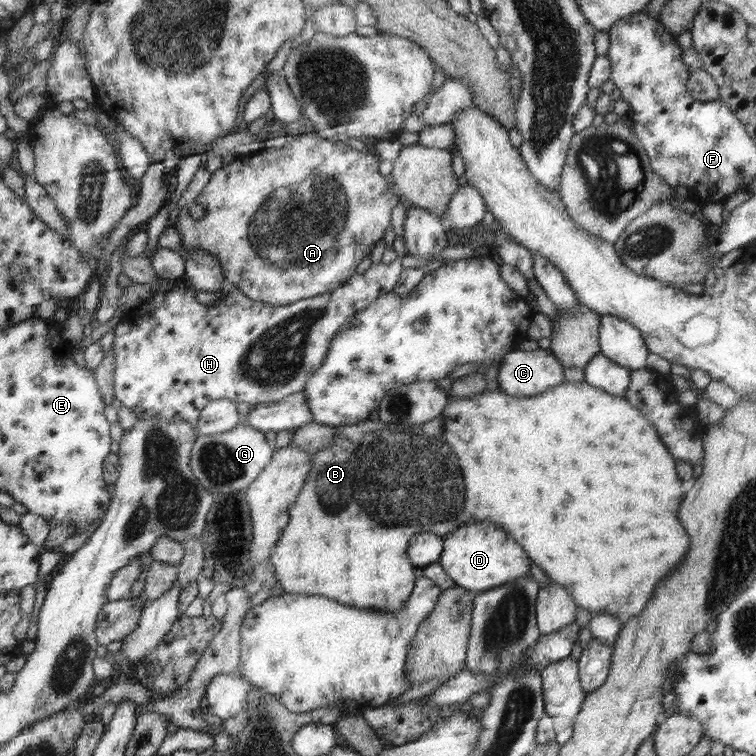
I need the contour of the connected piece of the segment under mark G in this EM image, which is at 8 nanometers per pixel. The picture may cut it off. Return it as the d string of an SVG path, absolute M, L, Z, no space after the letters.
M238 425L228 432L199 435L191 453L191 470L199 484L212 493L243 493L272 461L275 448L270 446L264 433L248 425Z

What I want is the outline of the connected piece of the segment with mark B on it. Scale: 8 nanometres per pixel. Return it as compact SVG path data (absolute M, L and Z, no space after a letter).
M586 381L564 382L531 397L512 397L497 388L468 398L452 397L444 412L427 423L406 425L388 423L380 419L372 420L368 417L356 424L339 426L332 445L314 453L312 468L305 486L300 490L300 498L296 498L291 506L292 526L284 530L284 542L278 542L268 563L272 572L276 573L284 593L324 594L326 598L336 598L336 602L348 602L348 606L358 606L361 610L402 612L416 580L413 562L408 560L407 555L412 538L423 533L444 538L452 534L458 526L492 522L508 530L508 534L512 534L512 538L516 538L516 542L520 542L520 546L524 546L524 550L532 554L532 562L536 562L550 576L552 582L563 586L574 596L580 609L586 609L591 614L604 612L616 619L624 614L632 617L643 613L654 596L656 585L663 580L662 576L668 576L674 566L680 565L687 555L689 537L684 531L683 523L676 518L682 498L682 479L679 478L674 455L663 440L660 440L655 425L639 408L632 406L628 399L608 394Z

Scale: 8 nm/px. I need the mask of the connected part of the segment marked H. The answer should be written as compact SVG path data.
M400 256L389 264L384 264L382 262L372 263L370 268L367 268L365 272L362 272L361 274L358 274L357 272L357 274L348 278L348 281L344 282L344 284L340 285L337 289L284 306L272 306L268 303L247 301L246 294L242 293L238 288L230 290L228 296L226 295L226 298L224 298L224 302L218 302L218 306L204 306L204 304L197 302L195 289L188 283L178 283L168 292L161 292L158 290L154 294L154 297L150 299L150 302L142 303L137 308L125 311L121 321L114 329L115 338L113 341L113 351L115 373L113 386L115 390L115 398L120 400L121 404L126 408L132 410L139 419L148 419L152 417L184 419L184 421L196 425L199 417L202 416L203 408L210 401L228 399L245 408L253 405L278 402L282 400L282 398L290 396L290 394L300 393L304 390L304 385L308 384L308 377L312 376L312 373L316 372L316 369L324 364L324 357L327 356L328 349L331 348L331 342L332 339L336 337L336 333L340 332L340 329L344 328L344 325L347 324L350 318L356 316L356 313L366 309L368 305L376 301L376 298L384 296L384 293L392 291L395 286L400 283L399 279L402 277L403 270Z

